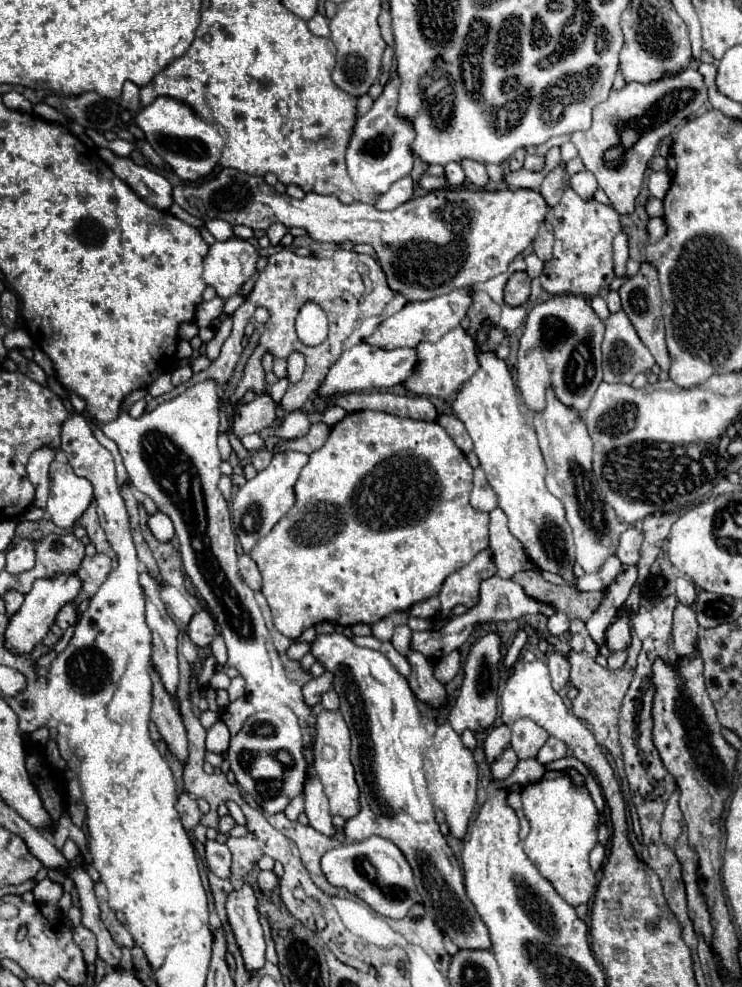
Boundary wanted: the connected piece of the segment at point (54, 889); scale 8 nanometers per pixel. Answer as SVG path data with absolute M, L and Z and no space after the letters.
M44 878L40 884L36 884L34 888L34 896L38 902L48 902L48 904L58 904L58 900L62 898L64 890L58 882L50 880L50 878Z

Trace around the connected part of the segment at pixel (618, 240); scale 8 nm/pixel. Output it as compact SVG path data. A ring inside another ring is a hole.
M620 232L614 238L614 272L616 276L622 276L626 272L626 260L628 260L628 238L624 232Z

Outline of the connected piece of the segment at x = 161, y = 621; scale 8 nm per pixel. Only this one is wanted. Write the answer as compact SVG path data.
M140 572L140 586L146 600L146 622L152 632L152 662L162 678L168 694L174 696L178 686L178 660L176 660L176 636L178 628L170 620L164 602L160 600L160 586L148 572Z

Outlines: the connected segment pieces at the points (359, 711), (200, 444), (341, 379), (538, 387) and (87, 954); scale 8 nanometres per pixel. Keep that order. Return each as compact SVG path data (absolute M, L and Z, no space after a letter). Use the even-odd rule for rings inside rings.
M338 632L316 634L310 652L326 672L334 674L340 712L352 734L352 764L360 786L362 810L346 822L346 836L350 840L382 836L394 842L414 870L422 906L432 914L434 924L450 936L460 950L490 950L492 946L486 924L478 918L474 904L466 896L462 868L434 820L422 750L406 748L400 740L404 728L422 726L422 716L406 678L398 674L382 652L356 646L350 638Z
M204 380L192 388L188 388L186 392L182 392L180 396L156 406L152 412L142 414L140 418L130 418L128 410L130 406L147 395L145 389L135 390L131 392L123 401L120 410L120 416L114 422L108 424L100 424L96 420L96 426L118 444L118 450L122 454L126 472L128 472L128 480L146 496L150 496L158 510L168 514L174 522L176 528L176 536L180 540L180 554L182 554L182 564L186 574L190 576L192 584L196 586L200 598L208 604L214 620L220 626L220 632L226 640L226 648L228 648L228 666L236 668L240 672L240 676L246 680L246 692L248 694L256 694L256 696L274 696L276 700L284 702L286 706L292 708L292 712L298 716L300 726L302 726L302 734L304 734L304 754L308 760L308 780L304 784L304 802L306 802L306 816L310 820L310 826L316 828L318 832L326 834L326 836L334 836L336 828L332 824L330 812L328 812L328 798L322 792L322 784L316 778L316 770L312 766L312 752L314 752L314 738L316 738L316 714L322 710L322 706L306 706L302 700L302 690L298 684L290 682L290 678L286 678L286 670L280 662L278 652L272 646L272 636L268 634L266 626L264 626L264 618L262 612L254 600L254 592L244 584L240 572L238 572L238 554L236 554L236 534L232 530L232 518L230 518L230 508L222 496L222 492L218 490L218 482L220 482L220 452L216 446L216 438L218 438L218 422L220 422L220 400L216 394L216 382L212 380Z
M366 342L356 344L354 348L346 350L340 360L328 370L322 386L318 388L320 398L330 398L336 394L348 392L364 392L374 388L388 388L404 382L416 364L416 350L414 348L394 348L394 350L380 350Z
M560 294L536 304L526 318L518 348L516 380L526 406L532 412L540 412L546 388L554 386L560 402L584 412L602 382L602 336L604 322L582 296Z
M82 924L76 926L72 930L72 934L74 934L74 942L84 952L84 960L86 962L94 962L96 960L96 938L94 938L94 934L86 926L82 926Z

